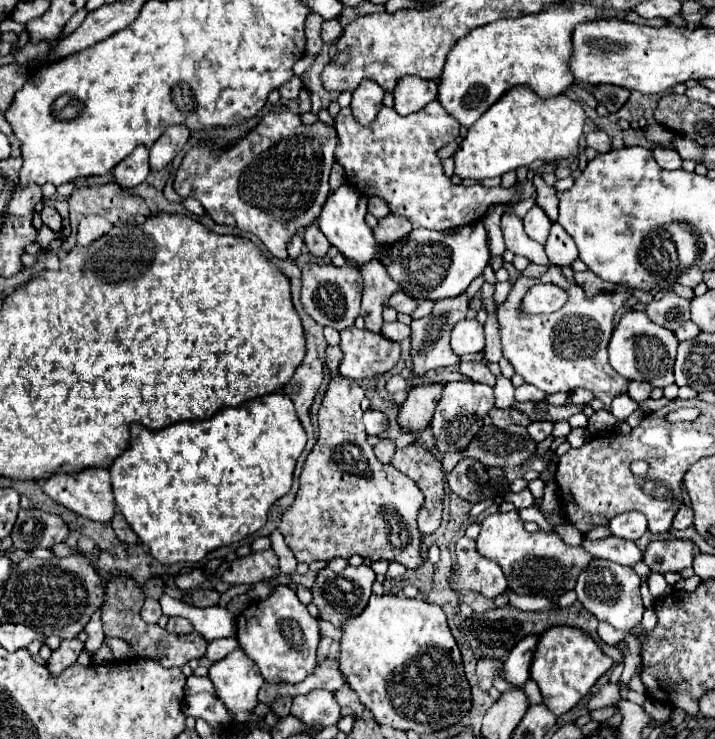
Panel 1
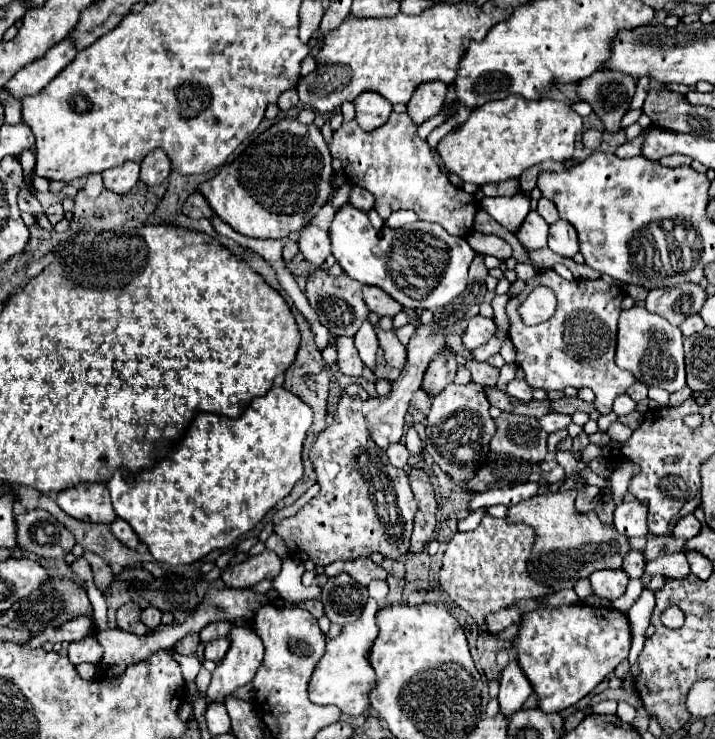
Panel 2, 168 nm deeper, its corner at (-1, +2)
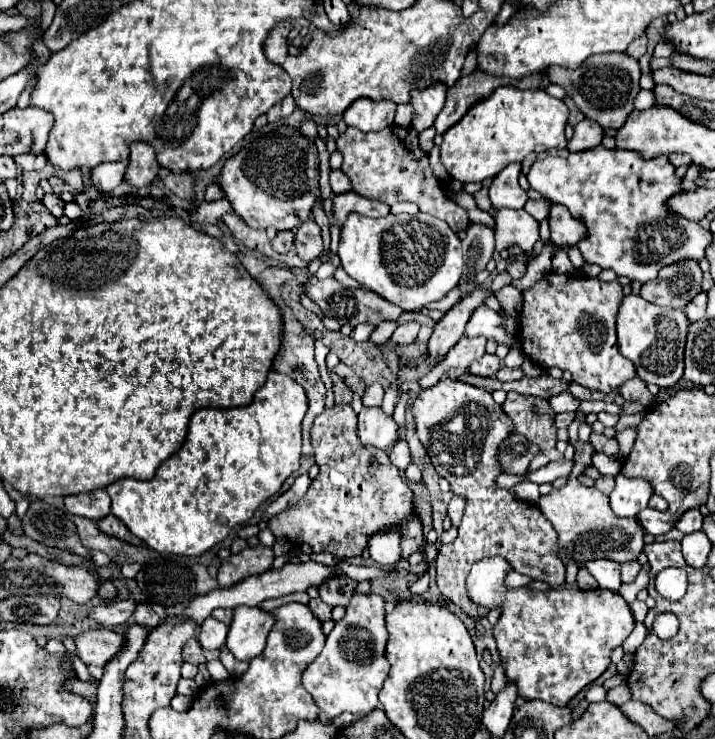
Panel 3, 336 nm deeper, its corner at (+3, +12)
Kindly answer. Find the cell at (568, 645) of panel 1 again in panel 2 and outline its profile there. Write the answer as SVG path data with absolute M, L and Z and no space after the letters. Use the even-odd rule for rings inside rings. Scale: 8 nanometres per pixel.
M587 604L537 608L523 616L515 648L519 666L529 678L533 692L539 696L539 708L543 712L561 712L587 696L607 674L615 670L621 660L627 658L631 648L631 626L621 612L609 608L593 608Z

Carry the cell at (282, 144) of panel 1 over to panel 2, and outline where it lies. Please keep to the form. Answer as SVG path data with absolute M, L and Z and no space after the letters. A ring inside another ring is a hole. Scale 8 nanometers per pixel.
M283 118L259 134L241 156L223 166L211 180L197 186L211 210L235 232L249 238L287 238L291 232L307 226L331 194L331 154L315 124L301 124L297 118Z

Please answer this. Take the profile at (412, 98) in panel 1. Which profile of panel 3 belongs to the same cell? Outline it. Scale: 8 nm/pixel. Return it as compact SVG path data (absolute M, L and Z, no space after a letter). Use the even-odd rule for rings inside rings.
M433 84L425 90L413 90L411 106L415 108L415 114L413 114L411 126L417 128L419 132L423 132L425 128L431 128L433 120L445 106L445 94L447 94L445 84Z

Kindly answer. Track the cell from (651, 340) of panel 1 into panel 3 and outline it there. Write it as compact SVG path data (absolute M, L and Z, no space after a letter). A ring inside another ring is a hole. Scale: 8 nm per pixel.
M629 294L623 298L617 314L617 340L625 358L635 364L637 376L645 384L657 384L659 388L671 388L683 376L683 348L689 332L689 318L679 308L661 308Z

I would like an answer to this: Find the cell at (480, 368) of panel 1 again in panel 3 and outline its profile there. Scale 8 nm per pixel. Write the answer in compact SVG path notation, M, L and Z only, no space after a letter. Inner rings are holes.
M485 354L483 358L479 358L479 360L475 360L475 362L471 364L469 372L475 374L475 376L493 378L495 372L497 372L501 366L503 366L503 360L497 358L497 354Z

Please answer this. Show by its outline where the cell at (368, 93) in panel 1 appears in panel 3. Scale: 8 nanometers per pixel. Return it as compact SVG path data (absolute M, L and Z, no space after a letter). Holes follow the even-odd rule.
M355 100L347 112L343 114L343 122L347 126L355 126L361 132L371 132L371 130L383 130L389 128L389 124L393 124L395 118L395 110L397 104L393 104L391 100Z

